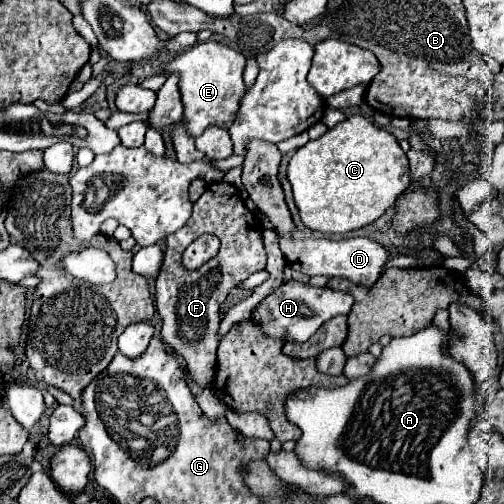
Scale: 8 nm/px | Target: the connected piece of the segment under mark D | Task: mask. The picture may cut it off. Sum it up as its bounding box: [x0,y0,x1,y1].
[279,236,389,286]

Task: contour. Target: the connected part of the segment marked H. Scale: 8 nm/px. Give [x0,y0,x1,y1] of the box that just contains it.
[251,280,353,342]

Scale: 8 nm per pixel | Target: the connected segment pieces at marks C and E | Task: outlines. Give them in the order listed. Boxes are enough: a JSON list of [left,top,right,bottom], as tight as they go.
[[287,116,409,234],[161,40,245,136]]

